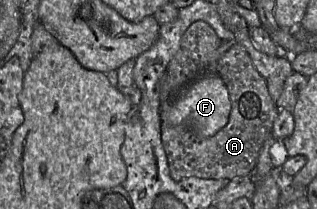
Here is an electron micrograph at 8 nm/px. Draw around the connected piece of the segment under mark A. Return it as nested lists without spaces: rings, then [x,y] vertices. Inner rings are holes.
[[[195,21],[183,34],[179,49],[161,80],[160,105],[163,100],[173,100],[197,78],[213,73],[223,79],[231,101],[228,123],[211,137],[202,137],[188,126],[161,122],[161,139],[174,181],[188,177],[235,179],[249,175],[257,164],[265,140],[272,135],[279,108],[269,94],[266,80],[241,44],[234,43],[227,49],[228,44],[219,38],[207,22]]]

